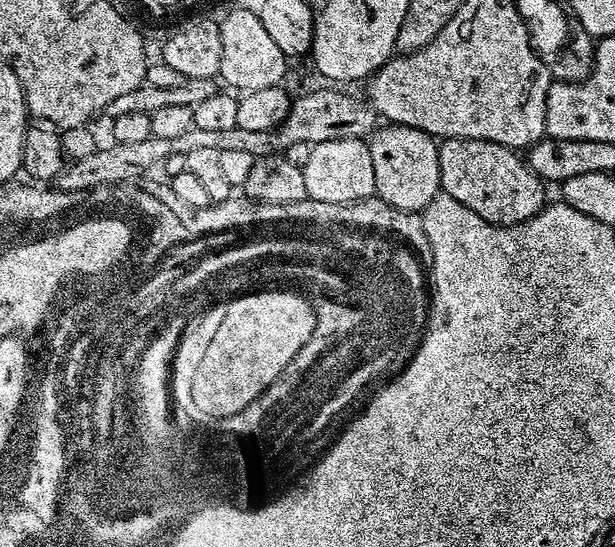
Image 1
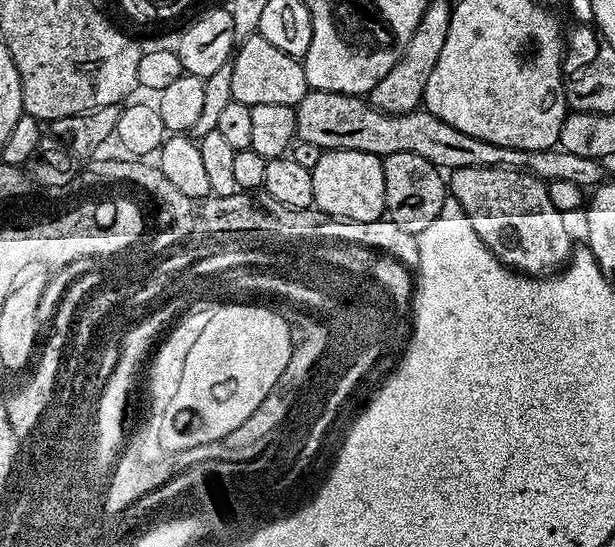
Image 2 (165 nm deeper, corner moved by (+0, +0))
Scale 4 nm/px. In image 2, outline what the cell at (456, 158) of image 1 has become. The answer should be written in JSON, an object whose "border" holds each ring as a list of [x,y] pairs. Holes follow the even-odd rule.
{"border":[[[458,168],[451,176],[451,199],[459,202],[478,238],[482,238],[484,245],[513,272],[523,272],[526,276],[547,276],[568,263],[574,251],[574,243],[568,233],[568,224],[564,221],[567,219],[565,213],[559,212],[554,202],[550,202],[547,183],[539,176],[518,168]]]}

